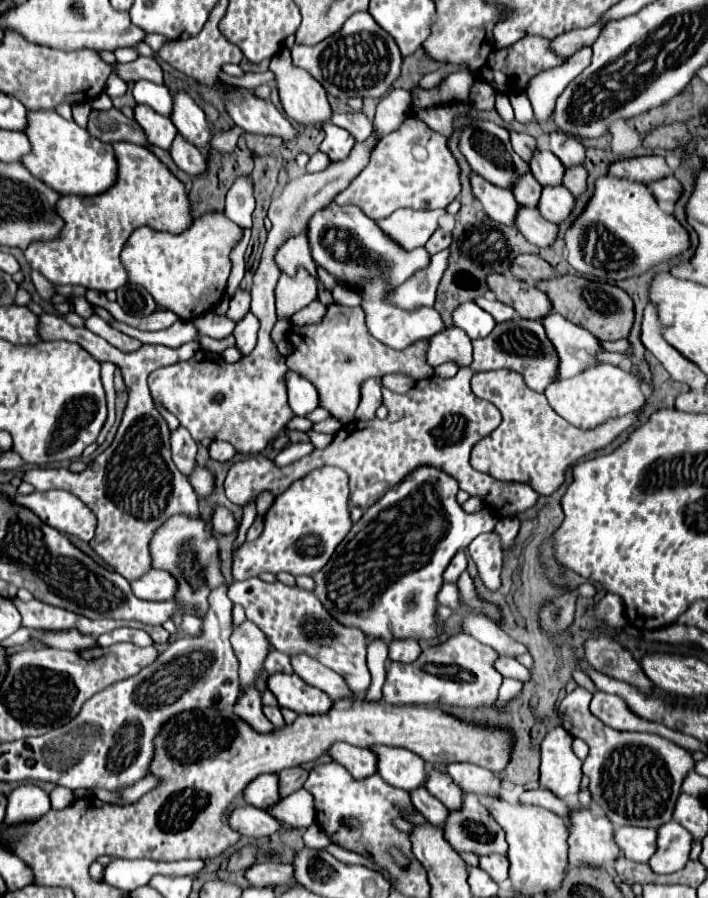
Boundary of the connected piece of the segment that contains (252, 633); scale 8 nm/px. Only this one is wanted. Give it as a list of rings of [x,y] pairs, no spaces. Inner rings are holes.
[[[249,620],[241,624],[233,624],[231,644],[235,648],[235,656],[239,658],[239,676],[241,676],[241,688],[251,686],[263,668],[265,656],[269,652],[269,642],[265,634],[251,624]]]

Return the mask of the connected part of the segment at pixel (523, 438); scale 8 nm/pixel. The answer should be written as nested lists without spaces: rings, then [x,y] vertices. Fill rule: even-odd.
[[[487,370],[477,372],[471,378],[471,390],[477,398],[493,402],[501,412],[501,424],[491,434],[475,444],[471,450],[471,466],[501,482],[521,482],[541,492],[541,496],[553,494],[565,478],[565,470],[579,458],[607,446],[625,428],[637,422],[637,414],[623,418],[611,418],[593,430],[581,430],[563,420],[549,406],[543,394],[533,392],[523,382],[523,376],[513,370]]]

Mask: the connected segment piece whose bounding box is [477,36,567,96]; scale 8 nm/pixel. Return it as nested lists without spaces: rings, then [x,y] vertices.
[[[525,36],[523,40],[511,44],[509,48],[503,50],[493,50],[487,58],[487,64],[483,68],[479,68],[477,78],[487,82],[497,94],[515,94],[515,92],[525,92],[529,86],[529,80],[535,78],[537,74],[561,66],[563,62],[567,62],[567,58],[563,56],[555,56],[555,52],[551,52],[551,40],[547,38],[539,38],[539,36]]]

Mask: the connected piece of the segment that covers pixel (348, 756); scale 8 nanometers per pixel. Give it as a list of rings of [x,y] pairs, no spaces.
[[[339,742],[331,746],[327,752],[335,762],[343,764],[355,778],[367,778],[371,774],[377,774],[377,758],[367,748],[357,748],[357,746]]]

